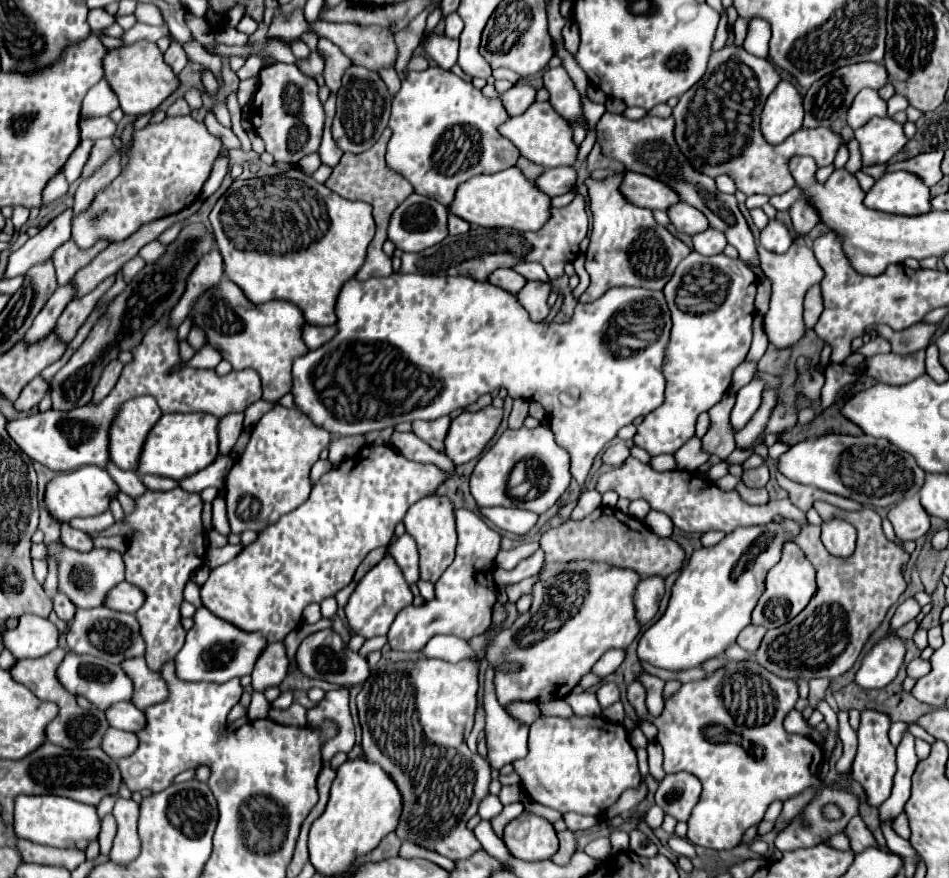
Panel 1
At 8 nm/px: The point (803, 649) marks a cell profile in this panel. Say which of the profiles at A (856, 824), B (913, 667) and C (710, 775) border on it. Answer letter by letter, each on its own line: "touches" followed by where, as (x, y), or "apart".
A: apart
B: apart
C: touches (771, 671)

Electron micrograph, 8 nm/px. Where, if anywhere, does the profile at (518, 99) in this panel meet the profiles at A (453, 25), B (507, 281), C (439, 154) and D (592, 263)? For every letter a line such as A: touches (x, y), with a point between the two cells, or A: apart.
A: apart
B: apart
C: touches (504, 106)
D: apart

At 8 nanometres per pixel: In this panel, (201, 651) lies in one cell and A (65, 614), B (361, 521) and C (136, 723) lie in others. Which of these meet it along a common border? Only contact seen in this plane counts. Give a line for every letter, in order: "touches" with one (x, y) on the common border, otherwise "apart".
A: apart
B: touches (235, 625)
C: apart

